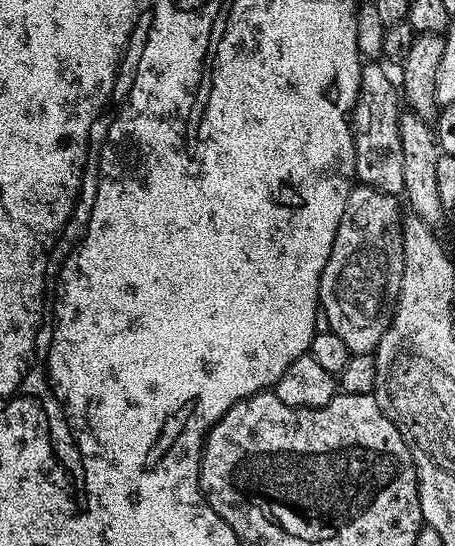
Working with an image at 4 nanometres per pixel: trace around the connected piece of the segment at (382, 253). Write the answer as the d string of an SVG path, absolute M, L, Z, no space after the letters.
M374 188L350 189L344 218L336 230L328 262L318 279L318 302L335 332L356 356L373 353L390 324L402 277L400 215L395 197Z

